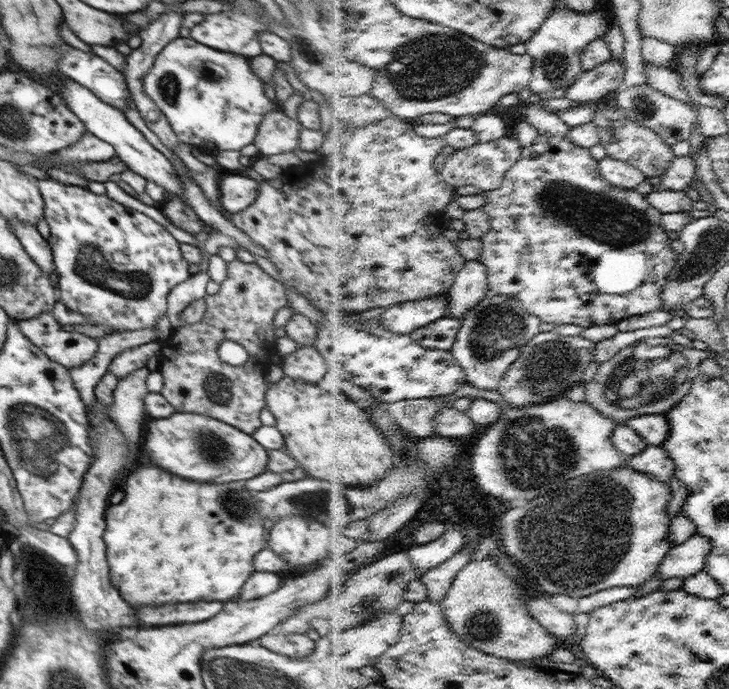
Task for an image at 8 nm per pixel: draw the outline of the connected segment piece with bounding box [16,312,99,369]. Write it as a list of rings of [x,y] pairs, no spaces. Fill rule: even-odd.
[[[42,312],[29,319],[17,320],[18,329],[26,339],[34,343],[42,352],[65,366],[78,368],[92,360],[99,343],[90,336],[73,332],[64,332],[62,324],[52,316],[52,312]]]

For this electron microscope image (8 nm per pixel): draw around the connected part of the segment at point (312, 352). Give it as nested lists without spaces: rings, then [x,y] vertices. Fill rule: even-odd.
[[[312,345],[299,346],[292,354],[284,357],[282,370],[285,375],[292,377],[292,379],[300,380],[304,383],[317,383],[323,384],[327,378],[327,368],[325,365],[324,357]]]

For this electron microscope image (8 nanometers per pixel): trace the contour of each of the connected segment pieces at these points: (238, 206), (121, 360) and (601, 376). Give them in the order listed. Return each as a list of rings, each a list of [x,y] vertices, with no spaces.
[[[226,174],[219,180],[220,204],[228,212],[242,212],[256,200],[260,179],[253,174]]]
[[[154,341],[124,350],[124,352],[118,352],[112,359],[108,371],[112,372],[116,378],[122,379],[130,372],[146,367],[149,358],[158,355],[161,346],[161,342]]]
[[[672,338],[628,346],[600,364],[595,377],[586,384],[587,400],[619,424],[627,424],[636,416],[669,414],[693,390],[694,382],[701,374],[702,362],[712,356],[712,349],[688,348]]]

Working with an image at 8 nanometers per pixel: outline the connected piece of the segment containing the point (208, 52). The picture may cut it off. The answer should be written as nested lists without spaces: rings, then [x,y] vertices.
[[[178,37],[166,44],[156,55],[152,65],[152,69],[142,78],[144,93],[162,111],[180,141],[209,153],[240,150],[247,144],[252,144],[258,134],[258,124],[263,119],[262,116],[280,108],[275,100],[266,97],[264,82],[253,74],[248,58],[210,48],[190,37]]]

